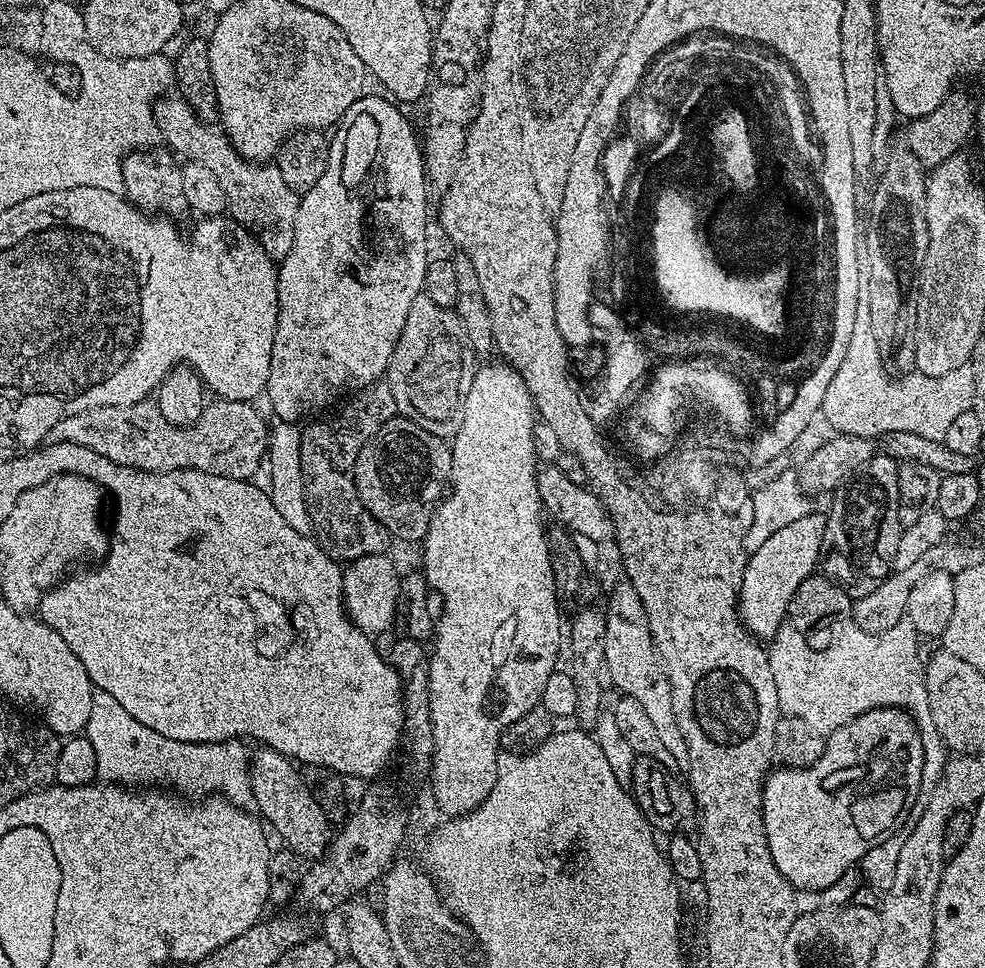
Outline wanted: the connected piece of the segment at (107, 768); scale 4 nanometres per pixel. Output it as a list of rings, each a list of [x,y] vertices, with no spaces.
[[[96,690],[92,694],[92,709],[90,710],[90,718],[94,718],[94,714],[104,720],[122,720],[124,726],[130,726],[130,730],[116,726],[116,722],[108,722],[106,730],[110,734],[114,732],[124,732],[124,736],[108,736],[104,732],[96,732],[96,722],[88,722],[86,735],[90,746],[94,746],[94,754],[100,761],[97,777],[101,781],[118,784],[121,786],[167,786],[169,789],[175,790],[177,793],[183,794],[188,798],[203,798],[209,794],[219,794],[225,800],[229,800],[231,804],[237,804],[238,807],[245,810],[253,807],[252,791],[250,790],[250,774],[248,773],[248,761],[250,759],[249,749],[244,749],[239,739],[233,738],[230,740],[223,740],[222,742],[214,742],[213,744],[191,744],[190,742],[180,742],[178,740],[171,740],[163,737],[158,744],[136,744],[136,728],[132,730],[132,718],[130,714],[126,714],[126,710],[115,700],[111,694]]]

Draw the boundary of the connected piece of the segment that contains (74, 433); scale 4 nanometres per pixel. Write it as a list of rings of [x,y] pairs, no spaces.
[[[151,399],[139,400],[130,406],[98,406],[62,418],[62,422],[50,430],[48,440],[54,444],[68,442],[86,446],[86,450],[94,450],[94,454],[118,462],[118,466],[130,466],[143,472],[193,468],[222,478],[251,481],[255,477],[252,475],[265,463],[270,424],[251,403],[221,399],[212,403],[205,407],[202,418],[191,428],[173,428]]]

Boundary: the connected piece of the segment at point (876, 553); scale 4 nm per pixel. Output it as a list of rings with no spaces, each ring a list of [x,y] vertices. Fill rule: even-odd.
[[[877,454],[872,457],[872,460],[866,467],[861,468],[843,488],[839,489],[831,497],[832,509],[827,509],[826,519],[824,522],[824,547],[822,549],[822,572],[823,575],[829,576],[830,579],[835,580],[837,584],[842,584],[847,586],[849,589],[855,590],[855,588],[860,588],[861,593],[873,592],[875,588],[880,585],[880,581],[886,579],[887,576],[892,572],[892,559],[894,558],[894,550],[898,550],[898,542],[900,541],[900,533],[902,531],[899,518],[898,518],[898,508],[899,508],[899,492],[898,492],[898,474],[897,461],[892,460],[889,456],[883,454]]]

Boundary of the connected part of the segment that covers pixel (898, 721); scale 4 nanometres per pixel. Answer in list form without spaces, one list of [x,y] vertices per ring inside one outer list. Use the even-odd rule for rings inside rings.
[[[875,708],[850,722],[846,722],[844,726],[838,726],[838,730],[827,733],[822,758],[818,758],[818,762],[814,762],[812,767],[785,768],[780,766],[769,771],[768,775],[764,777],[764,789],[760,792],[760,813],[764,823],[766,842],[770,848],[770,858],[774,862],[774,866],[778,866],[782,878],[786,878],[786,882],[790,882],[793,888],[801,892],[818,892],[824,887],[833,885],[847,872],[853,871],[854,866],[859,865],[860,859],[896,832],[904,822],[905,816],[912,808],[917,807],[923,762],[922,742],[917,732],[916,722],[911,715],[903,708]]]

